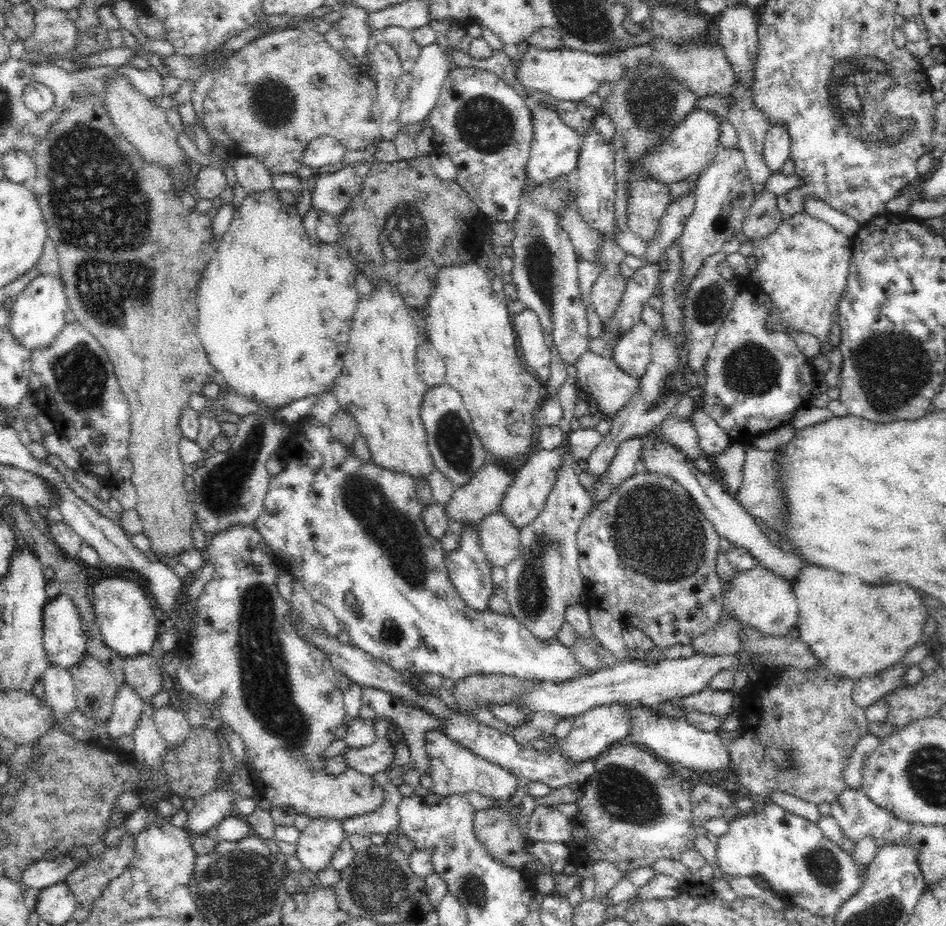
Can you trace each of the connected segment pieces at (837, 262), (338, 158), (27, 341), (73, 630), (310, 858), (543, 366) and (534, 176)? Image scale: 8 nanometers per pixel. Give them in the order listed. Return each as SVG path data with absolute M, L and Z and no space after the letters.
M803 210L794 214L792 218L782 220L772 234L752 241L752 244L753 256L756 257L758 266L750 272L750 276L754 282L758 282L760 290L771 298L772 310L767 319L767 326L771 332L788 334L787 330L793 328L816 336L828 346L830 328L834 325L832 312L836 310L847 284L852 257L852 238Z
M330 135L316 138L304 150L304 165L315 169L342 162L346 148Z
M59 273L38 275L16 295L16 300L11 304L9 324L15 342L32 352L50 346L67 324L64 316L67 310L67 298Z
M60 593L56 600L48 598L43 612L43 647L49 662L59 668L72 670L74 666L82 662L84 653L87 652L86 645L87 638L84 634L81 616L70 597Z
M328 818L312 819L301 831L295 855L302 863L303 870L310 875L330 865L334 851L346 838L342 821Z
M523 309L513 321L513 328L522 348L522 360L526 368L540 380L550 380L552 353L544 342L544 330L539 317L532 309Z
M530 104L530 113L532 113L532 125L534 125L534 138L532 138L530 156L526 162L527 178L536 183L546 183L557 180L562 174L570 174L577 168L581 153L580 135L566 125L556 111Z

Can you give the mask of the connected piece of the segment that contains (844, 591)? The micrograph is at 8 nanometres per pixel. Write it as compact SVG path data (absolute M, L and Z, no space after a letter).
M806 564L792 584L797 602L796 629L799 638L827 670L836 677L850 679L854 683L864 678L880 675L884 670L898 664L904 655L918 645L922 638L926 617L929 613L922 604L920 594L904 584L872 586L858 578L844 576L834 570Z

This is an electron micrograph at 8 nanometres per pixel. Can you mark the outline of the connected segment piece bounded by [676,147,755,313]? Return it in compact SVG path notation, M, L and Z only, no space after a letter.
M740 147L720 148L719 151L716 153L716 156L712 159L710 166L707 166L706 170L704 170L704 172L701 172L701 174L699 175L699 180L697 183L697 190L696 190L695 208L694 211L692 212L692 215L688 218L687 224L684 226L683 232L678 238L679 246L681 247L682 268L681 268L681 276L679 277L679 282L677 283L676 286L676 292L677 292L677 301L679 306L681 306L682 308L682 313L683 309L685 308L684 304L685 301L687 300L687 290L691 285L691 280L696 276L698 269L702 267L705 258L711 256L712 254L721 253L723 251L723 245L730 239L730 236L735 236L736 234L740 233L743 230L743 225L746 216L748 215L748 212L750 211L750 208L754 200L755 200L755 191L753 188L753 184L750 181L750 175L748 175L745 156L743 155L743 152L740 150Z

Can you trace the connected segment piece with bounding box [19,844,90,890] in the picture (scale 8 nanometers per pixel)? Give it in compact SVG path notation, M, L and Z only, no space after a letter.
M76 846L68 854L60 854L55 860L42 859L30 863L23 871L19 883L26 888L38 888L42 890L57 882L65 882L67 874L70 874L82 862L86 862L90 846Z

